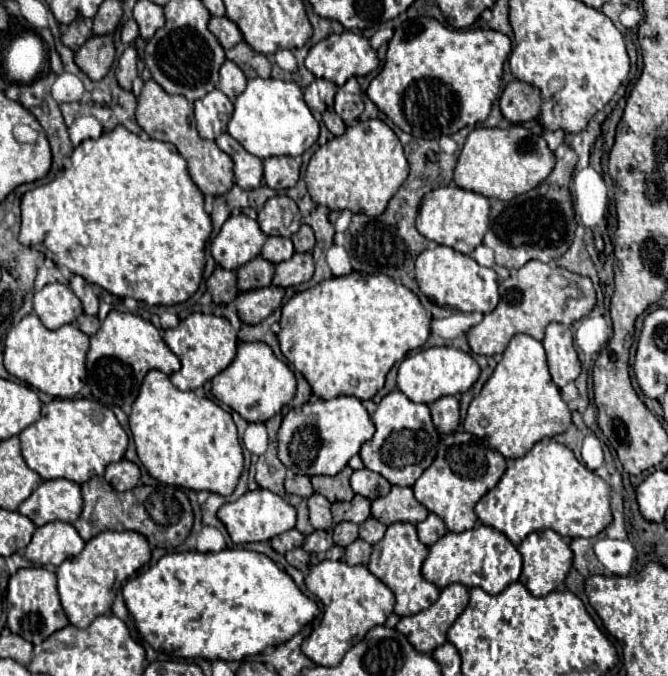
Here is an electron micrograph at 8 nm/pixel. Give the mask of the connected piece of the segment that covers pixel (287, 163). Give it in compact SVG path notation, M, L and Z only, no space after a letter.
M268 157L264 159L264 179L274 191L284 191L296 185L300 175L300 165L294 157Z

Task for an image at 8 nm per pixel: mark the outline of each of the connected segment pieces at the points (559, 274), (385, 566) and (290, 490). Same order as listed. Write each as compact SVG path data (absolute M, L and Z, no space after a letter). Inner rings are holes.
M528 261L524 267L512 271L512 275L500 283L498 307L492 313L484 315L484 319L466 333L468 343L476 355L500 355L504 353L504 349L508 347L514 335L526 333L542 341L548 323L558 321L568 327L574 321L586 317L594 305L596 305L596 291L592 287L592 295L590 295L588 277L570 273L558 265Z
M412 523L388 525L386 535L372 547L372 557L370 557L370 563L368 563L368 571L374 577L378 577L384 585L390 587L390 591L396 597L394 613L400 615L400 617L416 615L422 609L428 609L440 595L440 589L434 583L426 581L420 573L420 567L422 567L426 557L428 557L428 547L418 541L416 527Z
M294 475L292 478L287 477L284 487L287 494L300 495L304 499L314 495L314 489L310 485L310 477L306 477L306 475Z

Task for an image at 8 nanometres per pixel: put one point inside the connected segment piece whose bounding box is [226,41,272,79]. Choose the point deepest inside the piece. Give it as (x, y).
(253, 64)

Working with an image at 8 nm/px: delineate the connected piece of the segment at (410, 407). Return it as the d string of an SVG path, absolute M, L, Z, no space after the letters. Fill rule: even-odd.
M392 391L380 401L378 409L372 415L372 423L376 425L376 433L360 449L364 467L382 475L392 485L412 487L424 473L424 469L432 465L440 443L438 431L434 429L430 419L428 405L412 403L404 393Z

